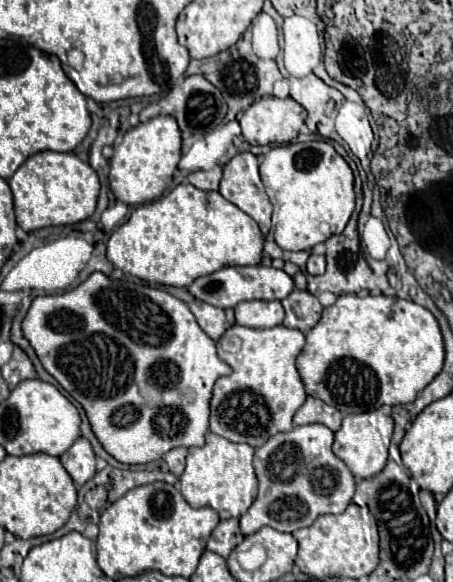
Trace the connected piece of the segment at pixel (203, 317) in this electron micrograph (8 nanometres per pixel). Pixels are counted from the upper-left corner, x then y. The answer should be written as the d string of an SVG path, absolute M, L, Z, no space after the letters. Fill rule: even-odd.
M192 301L190 303L190 311L194 313L198 325L204 329L204 333L218 341L220 335L226 331L226 315L220 307L214 307L214 305L208 305L204 301Z

